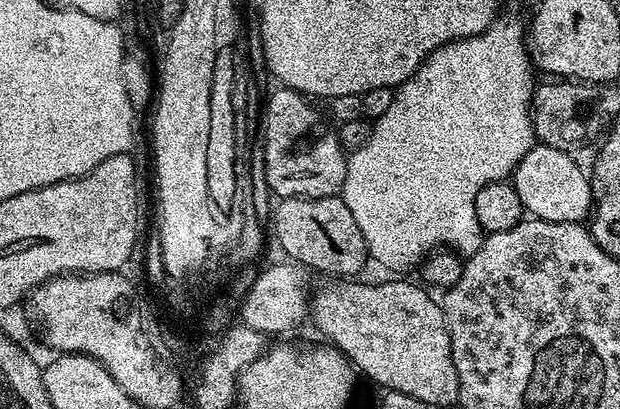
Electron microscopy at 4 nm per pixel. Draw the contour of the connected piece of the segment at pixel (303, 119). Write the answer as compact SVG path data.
M276 88L276 93L267 101L267 118L263 121L263 177L267 185L276 193L276 198L284 197L334 197L345 183L348 154L339 141L339 134L331 130L328 118L319 114L312 98L298 93L296 89Z

